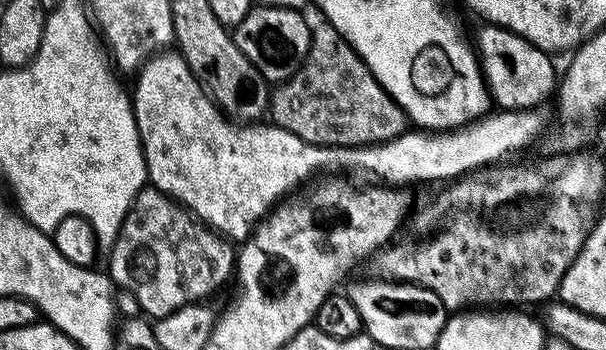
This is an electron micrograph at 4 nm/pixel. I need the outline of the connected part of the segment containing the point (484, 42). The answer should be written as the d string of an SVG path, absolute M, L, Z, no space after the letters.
M491 23L481 24L481 29L474 33L474 48L480 59L480 67L484 71L484 82L488 84L488 91L493 102L496 101L501 110L504 111L532 111L547 99L555 94L558 89L558 69L551 56L539 49L534 43L530 43L524 37L503 29L500 25Z

